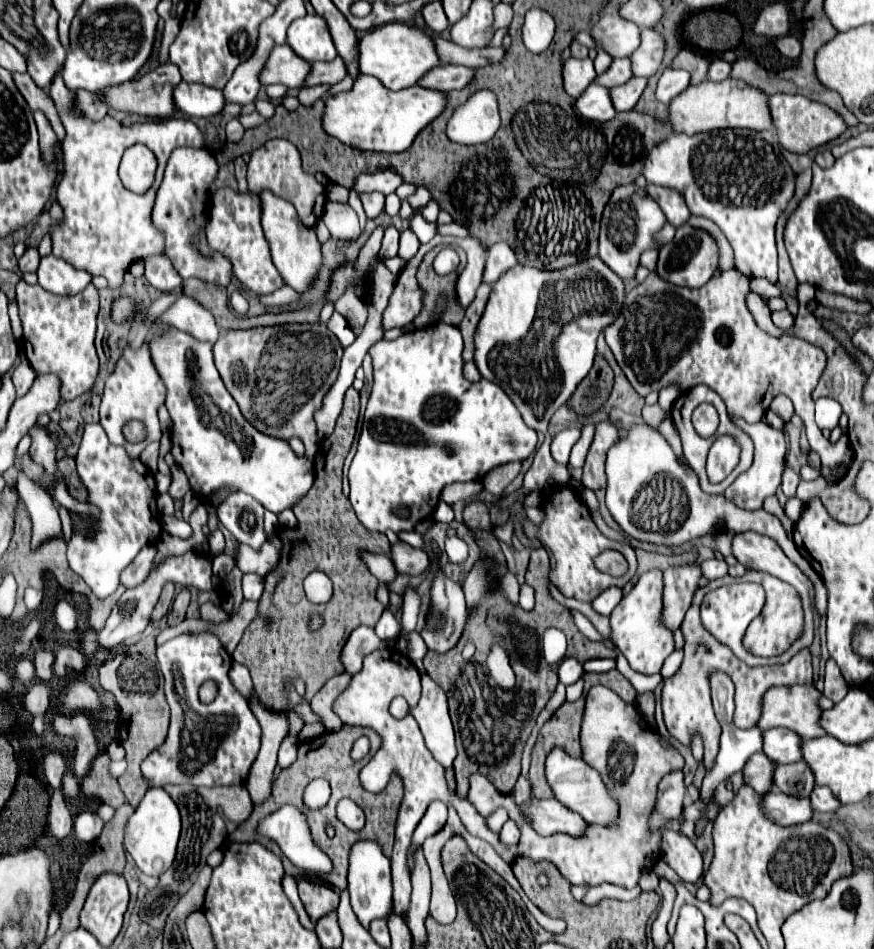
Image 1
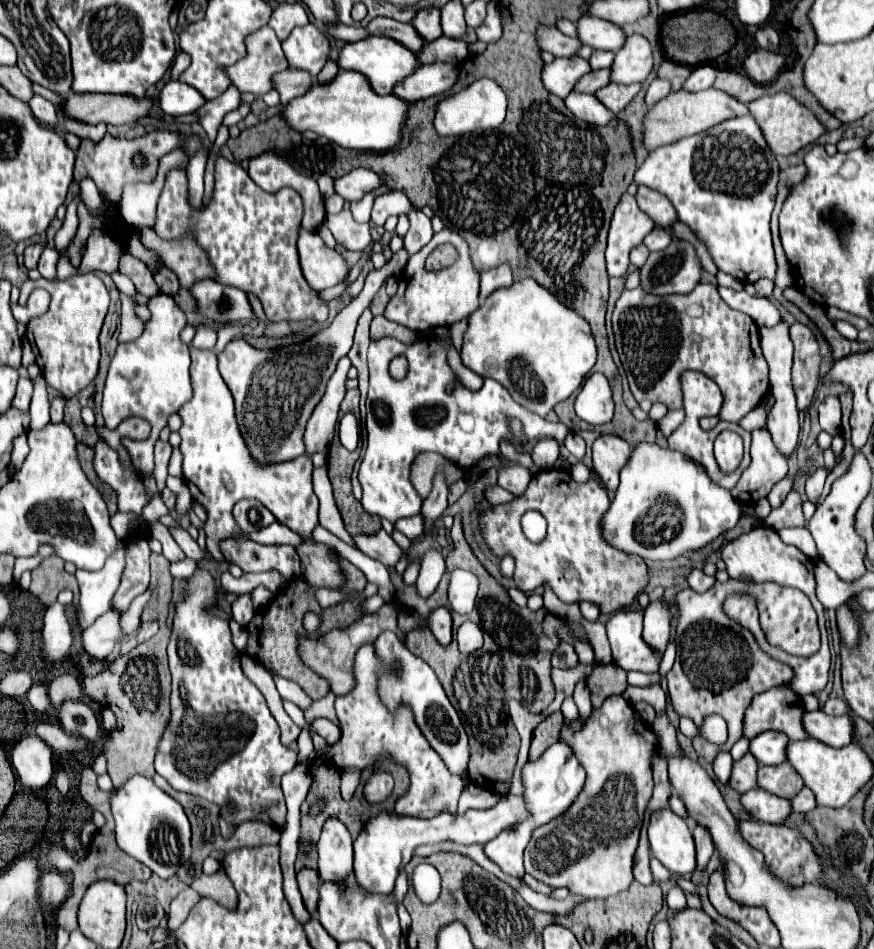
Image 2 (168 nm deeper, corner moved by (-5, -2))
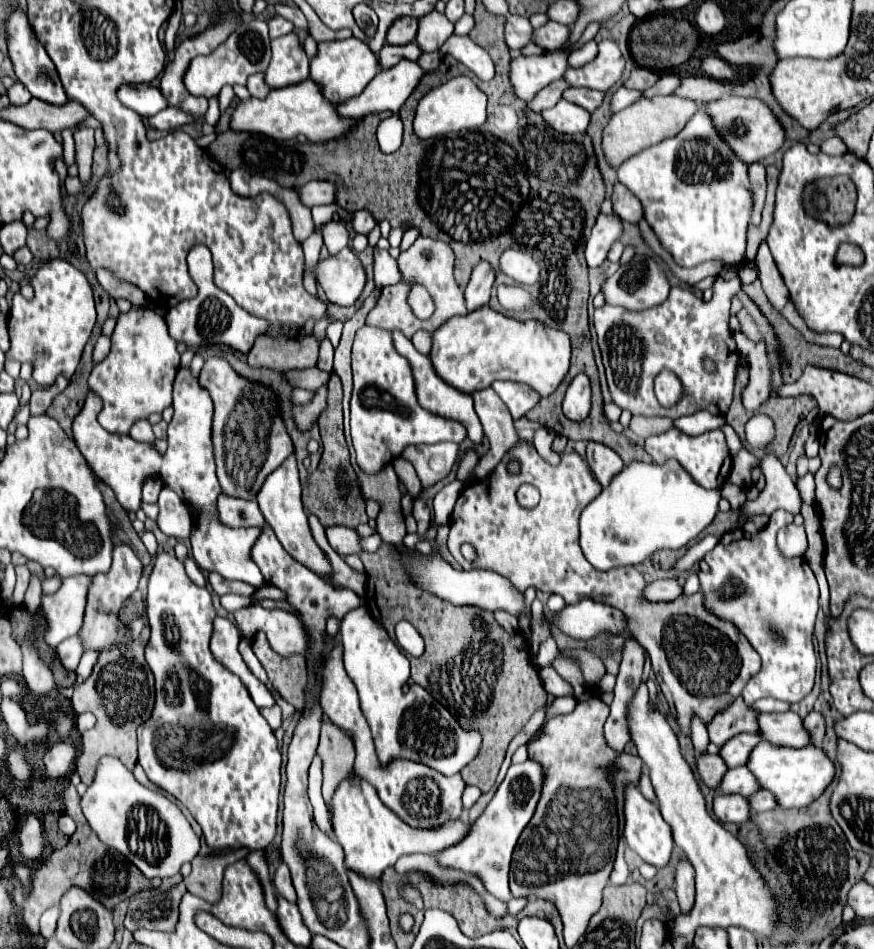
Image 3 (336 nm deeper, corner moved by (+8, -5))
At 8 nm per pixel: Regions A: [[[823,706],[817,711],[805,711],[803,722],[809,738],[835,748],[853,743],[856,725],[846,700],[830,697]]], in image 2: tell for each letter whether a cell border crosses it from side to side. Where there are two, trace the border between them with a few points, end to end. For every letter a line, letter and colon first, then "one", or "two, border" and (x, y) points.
A: two, border (821, 710), (833, 715), (849, 711)

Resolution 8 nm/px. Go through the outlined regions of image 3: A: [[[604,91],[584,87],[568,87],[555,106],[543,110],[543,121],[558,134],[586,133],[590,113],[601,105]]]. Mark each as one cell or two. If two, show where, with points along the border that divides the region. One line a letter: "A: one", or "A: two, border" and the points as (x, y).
A: two, border (562, 99), (567, 102), (571, 101), (590, 112)

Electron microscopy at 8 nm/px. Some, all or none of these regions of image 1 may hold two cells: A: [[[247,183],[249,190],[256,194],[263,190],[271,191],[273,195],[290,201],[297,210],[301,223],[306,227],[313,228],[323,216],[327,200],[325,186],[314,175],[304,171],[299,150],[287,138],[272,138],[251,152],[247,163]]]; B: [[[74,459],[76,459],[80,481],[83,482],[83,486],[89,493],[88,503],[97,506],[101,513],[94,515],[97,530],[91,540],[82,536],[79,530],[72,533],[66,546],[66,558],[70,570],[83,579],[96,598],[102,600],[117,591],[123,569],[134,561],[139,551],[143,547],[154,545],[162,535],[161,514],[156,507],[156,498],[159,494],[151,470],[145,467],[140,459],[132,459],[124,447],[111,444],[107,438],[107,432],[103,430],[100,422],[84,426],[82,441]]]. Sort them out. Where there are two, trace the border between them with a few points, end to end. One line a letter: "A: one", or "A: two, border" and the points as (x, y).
A: one
B: one

